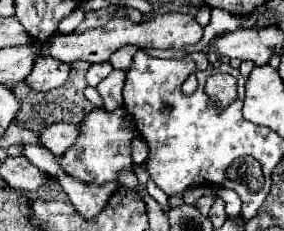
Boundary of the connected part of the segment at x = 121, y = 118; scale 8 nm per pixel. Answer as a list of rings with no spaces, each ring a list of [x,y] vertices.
[[[117,107],[113,111],[107,109],[93,109],[87,113],[87,117],[79,125],[79,137],[77,141],[63,153],[61,167],[67,175],[83,181],[83,183],[95,183],[103,185],[109,181],[117,181],[121,171],[133,169],[131,159],[131,141],[137,137],[135,121],[131,115],[125,113],[123,107]]]

